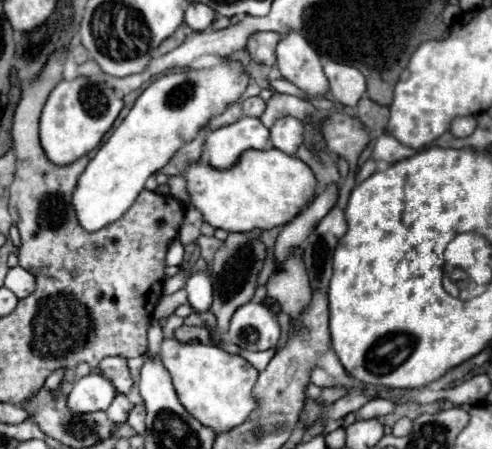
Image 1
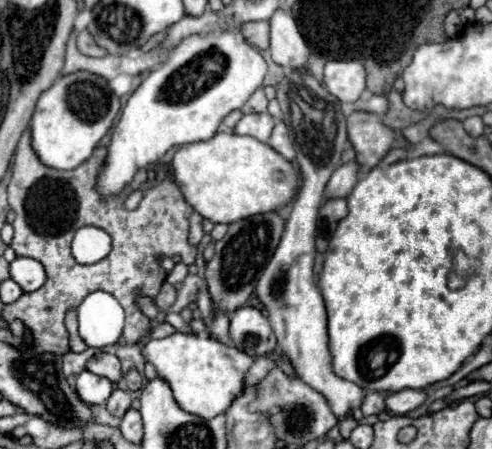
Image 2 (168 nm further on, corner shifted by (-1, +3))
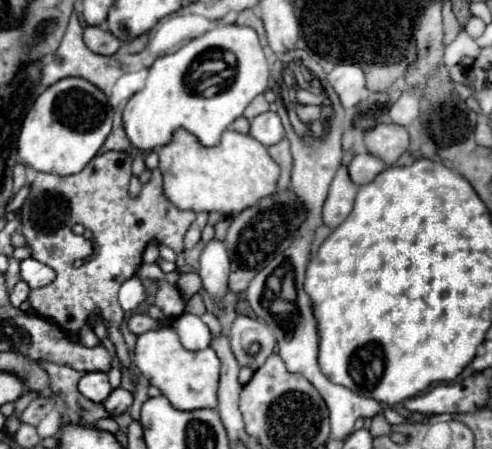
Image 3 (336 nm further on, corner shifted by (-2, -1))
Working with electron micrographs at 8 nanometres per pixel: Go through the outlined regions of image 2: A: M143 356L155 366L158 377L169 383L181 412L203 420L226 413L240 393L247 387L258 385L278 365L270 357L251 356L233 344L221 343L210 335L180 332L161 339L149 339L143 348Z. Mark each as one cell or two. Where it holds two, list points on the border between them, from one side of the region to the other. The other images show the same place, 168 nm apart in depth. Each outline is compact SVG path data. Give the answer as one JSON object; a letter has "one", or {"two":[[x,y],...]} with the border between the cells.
{"A":{"two":[[259,356],[250,365],[244,377],[243,390]]}}

